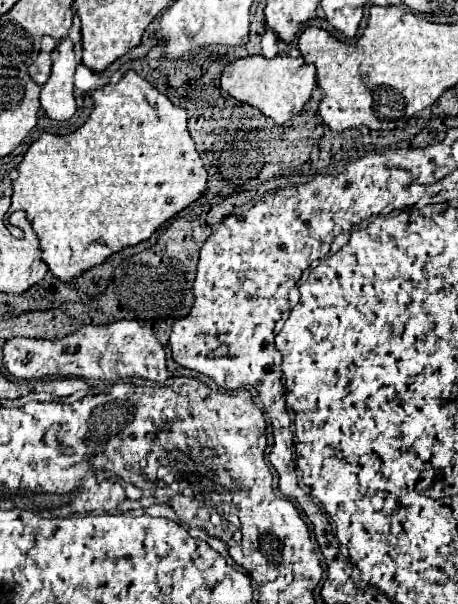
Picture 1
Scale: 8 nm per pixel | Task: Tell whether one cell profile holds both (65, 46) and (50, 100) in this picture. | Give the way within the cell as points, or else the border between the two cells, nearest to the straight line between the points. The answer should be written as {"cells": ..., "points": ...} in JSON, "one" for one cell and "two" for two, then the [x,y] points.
{"cells":"one","points":[[48,97]]}

